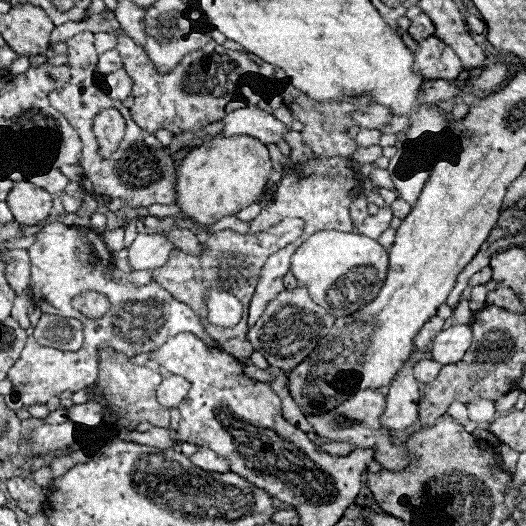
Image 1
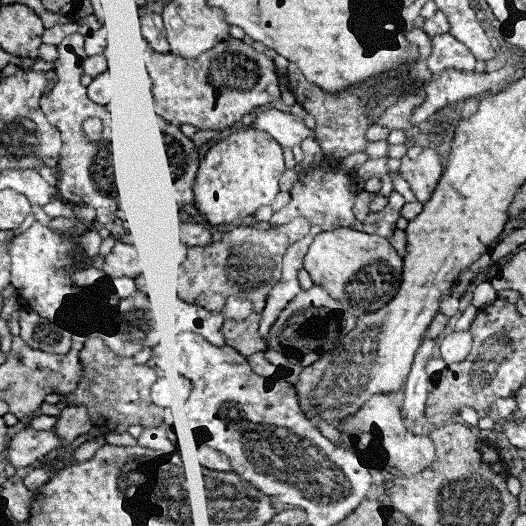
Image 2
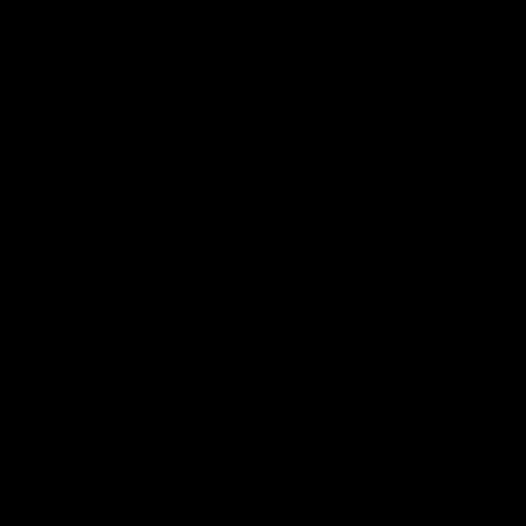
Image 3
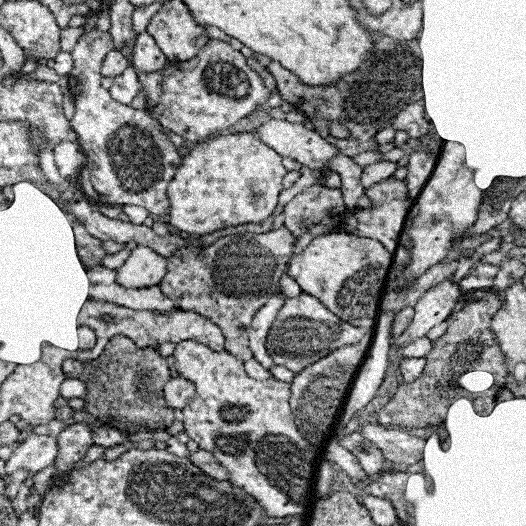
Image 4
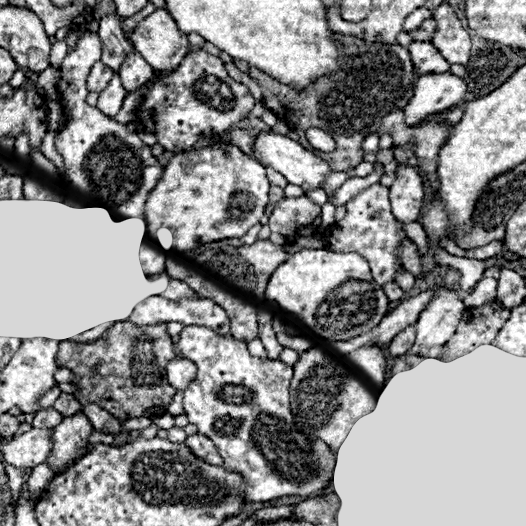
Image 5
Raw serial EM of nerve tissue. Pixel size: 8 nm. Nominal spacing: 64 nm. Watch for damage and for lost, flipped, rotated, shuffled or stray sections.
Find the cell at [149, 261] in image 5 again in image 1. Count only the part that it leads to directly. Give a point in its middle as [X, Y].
[151, 251]

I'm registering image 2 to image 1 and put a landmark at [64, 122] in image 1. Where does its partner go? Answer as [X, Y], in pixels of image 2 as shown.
[48, 125]

